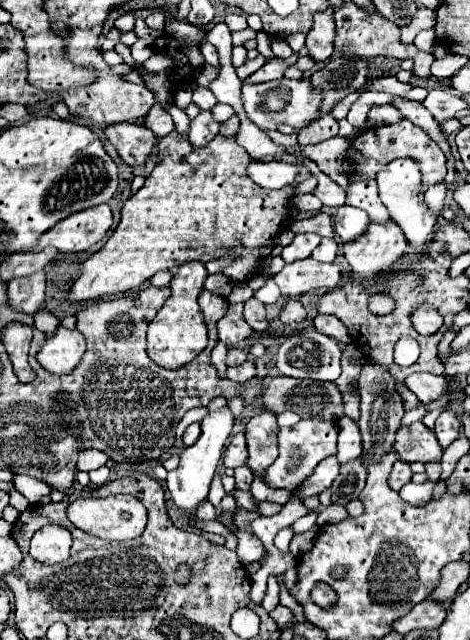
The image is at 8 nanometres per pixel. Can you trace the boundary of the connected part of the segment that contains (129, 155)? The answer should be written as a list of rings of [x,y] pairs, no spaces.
[[[131,122],[109,126],[105,136],[127,166],[143,166],[155,146],[155,134],[147,126],[135,126]]]

